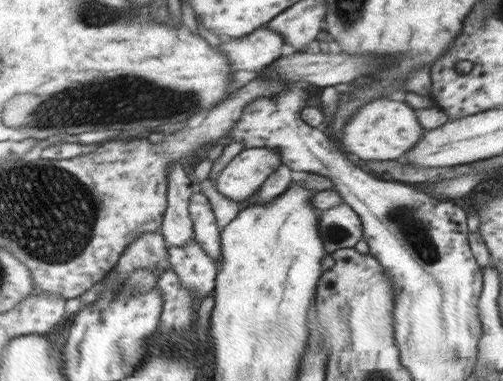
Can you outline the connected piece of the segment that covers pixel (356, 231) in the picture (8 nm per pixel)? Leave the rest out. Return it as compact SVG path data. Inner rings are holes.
M342 203L318 214L317 229L329 255L341 249L354 248L363 238L361 220L350 205Z

